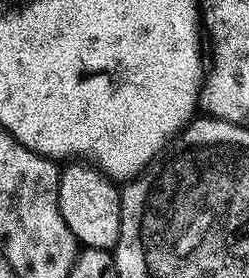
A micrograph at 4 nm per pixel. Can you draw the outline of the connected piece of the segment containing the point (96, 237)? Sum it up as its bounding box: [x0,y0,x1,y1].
[58,164,122,250]

